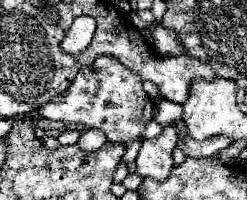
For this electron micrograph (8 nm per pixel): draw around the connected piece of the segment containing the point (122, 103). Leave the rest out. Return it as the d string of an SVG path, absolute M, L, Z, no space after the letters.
M100 55L92 65L78 71L66 93L40 107L38 113L46 119L62 121L66 125L102 129L108 137L108 143L128 147L132 141L142 139L146 125L154 117L154 101L142 89L142 81L130 73L116 57Z

